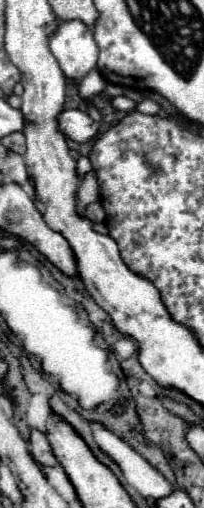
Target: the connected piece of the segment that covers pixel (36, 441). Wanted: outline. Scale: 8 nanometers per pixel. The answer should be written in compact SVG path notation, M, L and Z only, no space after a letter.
M32 430L32 434L30 434L30 452L32 452L34 460L42 466L54 466L56 464L56 458L52 454L52 446L50 446L46 434L42 434L38 430Z

